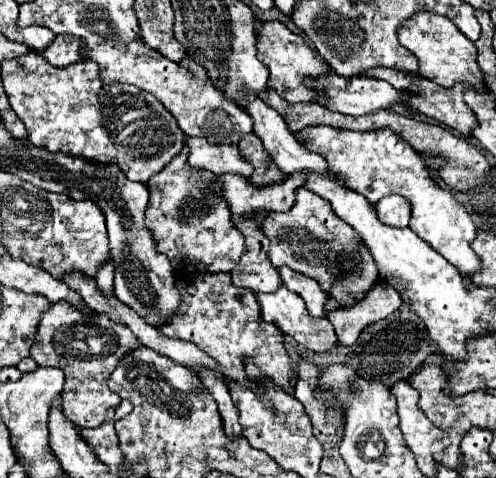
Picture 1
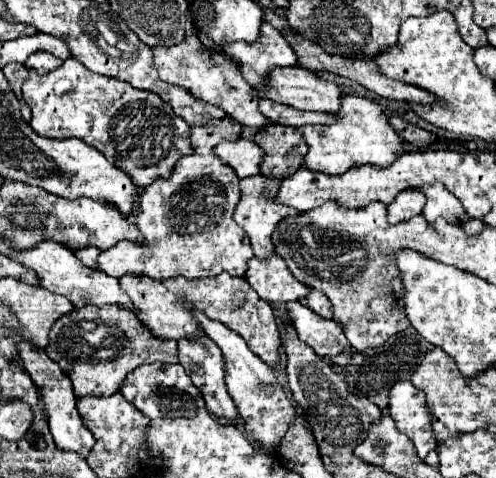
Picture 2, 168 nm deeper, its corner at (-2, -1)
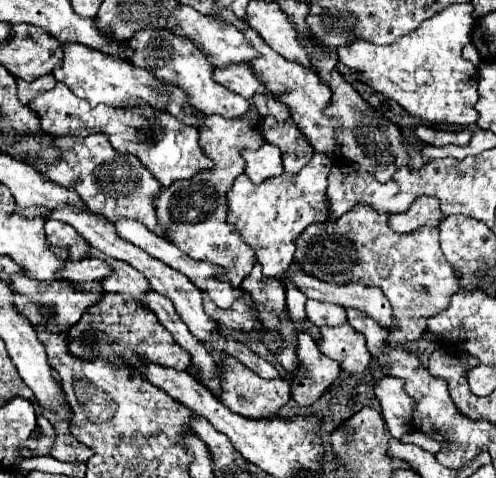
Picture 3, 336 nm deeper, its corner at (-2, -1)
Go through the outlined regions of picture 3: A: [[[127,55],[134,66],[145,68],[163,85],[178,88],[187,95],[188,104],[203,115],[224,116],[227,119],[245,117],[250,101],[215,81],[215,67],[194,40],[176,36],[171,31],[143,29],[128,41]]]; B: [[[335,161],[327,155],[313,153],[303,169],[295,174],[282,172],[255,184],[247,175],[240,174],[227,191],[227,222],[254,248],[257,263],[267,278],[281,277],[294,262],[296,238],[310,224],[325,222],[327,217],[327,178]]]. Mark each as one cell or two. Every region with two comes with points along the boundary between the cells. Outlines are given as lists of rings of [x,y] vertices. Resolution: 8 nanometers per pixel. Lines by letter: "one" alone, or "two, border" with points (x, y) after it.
A: one
B: one

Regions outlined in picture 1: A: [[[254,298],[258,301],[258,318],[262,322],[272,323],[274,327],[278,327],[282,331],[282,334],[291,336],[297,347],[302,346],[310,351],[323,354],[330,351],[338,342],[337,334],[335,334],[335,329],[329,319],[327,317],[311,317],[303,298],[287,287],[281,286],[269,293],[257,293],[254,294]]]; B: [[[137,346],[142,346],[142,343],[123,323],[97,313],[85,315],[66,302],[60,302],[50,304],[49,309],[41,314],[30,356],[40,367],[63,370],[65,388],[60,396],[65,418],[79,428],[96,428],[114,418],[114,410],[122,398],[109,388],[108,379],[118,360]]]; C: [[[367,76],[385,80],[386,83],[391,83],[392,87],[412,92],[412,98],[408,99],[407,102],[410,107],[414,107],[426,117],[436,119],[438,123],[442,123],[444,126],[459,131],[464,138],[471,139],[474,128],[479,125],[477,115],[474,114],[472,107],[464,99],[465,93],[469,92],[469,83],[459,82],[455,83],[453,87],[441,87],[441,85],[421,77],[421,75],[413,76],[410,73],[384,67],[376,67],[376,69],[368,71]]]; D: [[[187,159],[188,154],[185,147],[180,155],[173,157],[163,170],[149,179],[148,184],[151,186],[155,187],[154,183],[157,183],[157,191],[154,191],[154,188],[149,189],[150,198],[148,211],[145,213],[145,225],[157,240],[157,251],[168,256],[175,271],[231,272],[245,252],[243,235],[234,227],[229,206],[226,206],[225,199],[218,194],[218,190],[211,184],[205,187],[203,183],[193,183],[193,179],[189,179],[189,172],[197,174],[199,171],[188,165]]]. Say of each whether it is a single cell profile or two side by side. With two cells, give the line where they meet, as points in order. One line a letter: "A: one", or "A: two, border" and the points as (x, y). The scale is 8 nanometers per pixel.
A: one
B: one
C: one
D: one

